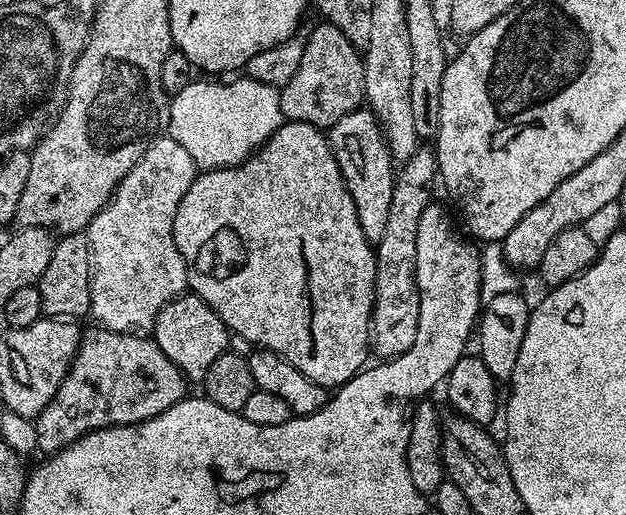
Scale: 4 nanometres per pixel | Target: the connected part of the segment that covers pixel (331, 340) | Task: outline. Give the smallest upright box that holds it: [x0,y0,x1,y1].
[173,121,377,389]

